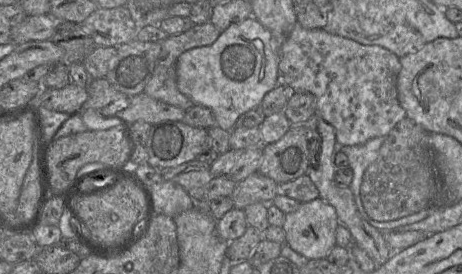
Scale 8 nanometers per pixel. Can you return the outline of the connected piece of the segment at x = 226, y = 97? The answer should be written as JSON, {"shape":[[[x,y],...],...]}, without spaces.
{"shape":[[[249,17],[230,25],[213,44],[183,52],[176,62],[176,83],[194,105],[212,111],[217,126],[231,131],[241,115],[259,106],[266,93],[280,83],[279,48],[270,31]]]}

